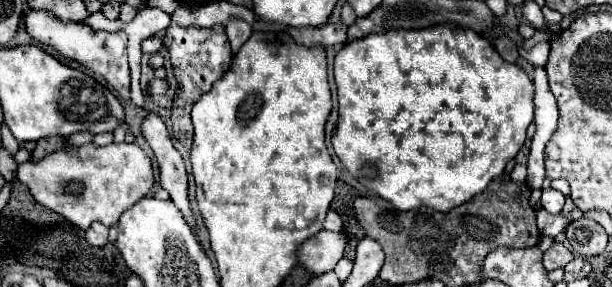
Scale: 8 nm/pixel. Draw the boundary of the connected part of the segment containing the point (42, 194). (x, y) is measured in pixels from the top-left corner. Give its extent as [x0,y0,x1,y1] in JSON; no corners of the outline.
[17,142,155,230]

